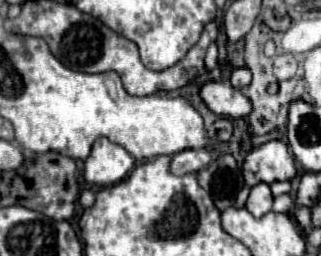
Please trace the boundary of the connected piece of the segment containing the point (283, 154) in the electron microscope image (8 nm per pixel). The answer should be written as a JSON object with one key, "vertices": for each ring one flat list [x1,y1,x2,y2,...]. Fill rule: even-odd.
{"vertices":[[270,140,258,148,254,148,242,166,242,174,246,184,252,188,260,182,284,182,294,180,300,174,300,166,290,152,290,148,280,140]]}

